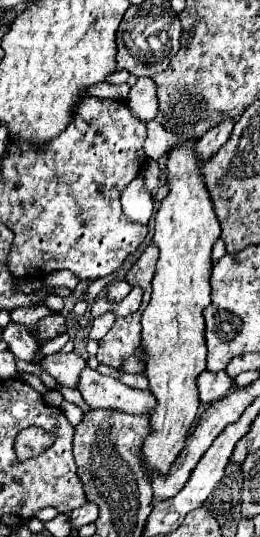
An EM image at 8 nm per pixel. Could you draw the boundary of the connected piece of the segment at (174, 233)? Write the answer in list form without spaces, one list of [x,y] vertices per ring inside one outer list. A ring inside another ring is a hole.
[[[189,139],[183,145],[175,145],[167,153],[167,163],[165,163],[165,173],[167,173],[167,185],[169,185],[169,195],[161,201],[161,207],[155,215],[155,235],[153,243],[159,247],[159,261],[157,261],[157,273],[153,277],[153,293],[151,293],[151,303],[143,311],[143,347],[149,353],[147,359],[147,379],[149,379],[149,389],[157,397],[157,407],[153,409],[151,417],[151,427],[153,435],[147,437],[143,445],[143,457],[147,459],[149,471],[157,469],[161,473],[169,471],[171,461],[179,455],[179,451],[185,445],[187,431],[197,415],[199,399],[197,399],[197,377],[205,369],[205,357],[207,357],[207,345],[205,345],[205,319],[203,319],[203,309],[211,303],[211,271],[213,271],[213,259],[211,259],[211,249],[215,241],[221,237],[221,223],[215,215],[211,195],[205,187],[203,179],[203,161],[197,151],[195,151],[197,139]]]

